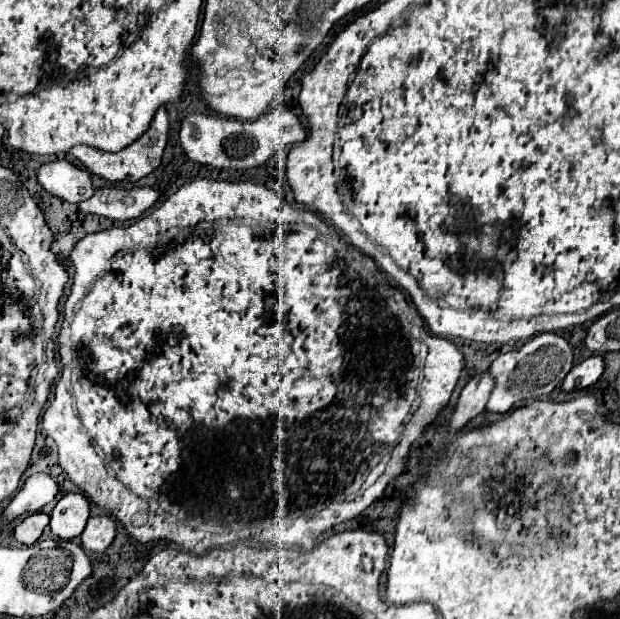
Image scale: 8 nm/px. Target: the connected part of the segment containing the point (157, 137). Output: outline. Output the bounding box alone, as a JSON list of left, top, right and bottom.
[69,108,169,182]

